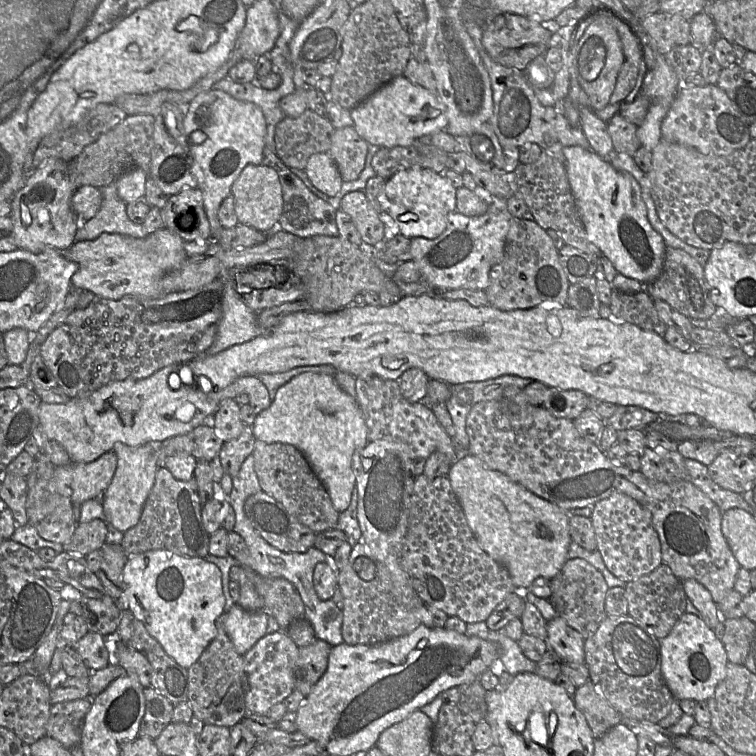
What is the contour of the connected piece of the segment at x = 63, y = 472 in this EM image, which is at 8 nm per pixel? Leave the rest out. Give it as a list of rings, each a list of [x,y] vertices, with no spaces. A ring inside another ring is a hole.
[[[111,450],[89,463],[71,463],[55,467],[53,478],[57,493],[69,497],[73,504],[82,504],[86,500],[101,498],[114,476],[117,456]]]

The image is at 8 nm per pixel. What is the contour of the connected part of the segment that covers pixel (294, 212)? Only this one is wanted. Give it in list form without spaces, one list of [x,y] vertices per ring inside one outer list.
[[[265,146],[262,164],[273,168],[279,176],[282,187],[283,207],[278,222],[278,229],[300,238],[311,236],[339,236],[336,224],[336,210],[323,199],[315,195],[304,182],[288,168],[270,148]]]

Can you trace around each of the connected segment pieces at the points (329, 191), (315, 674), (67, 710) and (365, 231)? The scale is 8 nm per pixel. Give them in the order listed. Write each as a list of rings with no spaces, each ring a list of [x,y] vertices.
[[[329,153],[313,154],[304,171],[311,183],[330,197],[337,195],[342,187],[342,177]]]
[[[316,639],[311,644],[299,648],[294,665],[294,689],[307,696],[325,673],[332,646],[324,640]]]
[[[91,698],[52,704],[46,727],[47,735],[67,749],[79,746],[84,720],[91,705]]]
[[[363,191],[348,192],[341,200],[340,210],[352,219],[363,246],[375,248],[387,239],[387,228]]]

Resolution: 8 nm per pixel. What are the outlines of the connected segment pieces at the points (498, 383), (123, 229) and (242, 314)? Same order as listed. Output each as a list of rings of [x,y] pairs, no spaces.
[[[503,375],[484,381],[450,385],[450,397],[446,406],[455,427],[456,446],[469,449],[466,420],[469,412],[477,403],[503,400],[505,388],[513,386],[523,390],[532,381],[535,380],[516,375]]]
[[[115,183],[104,186],[100,190],[101,207],[93,218],[82,221],[76,232],[76,241],[94,240],[103,233],[117,233],[133,238],[148,236],[143,224],[135,223],[127,216],[127,203],[119,197]]]
[[[234,273],[219,279],[224,286],[222,315],[218,322],[216,337],[206,351],[208,355],[217,354],[268,332],[259,325],[257,313],[253,312],[243,297],[235,291]]]

